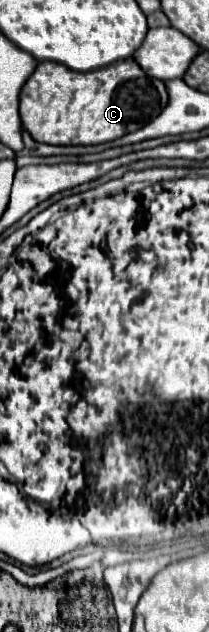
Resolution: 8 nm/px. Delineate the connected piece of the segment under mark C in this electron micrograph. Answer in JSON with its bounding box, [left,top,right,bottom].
[19,58,167,146]

